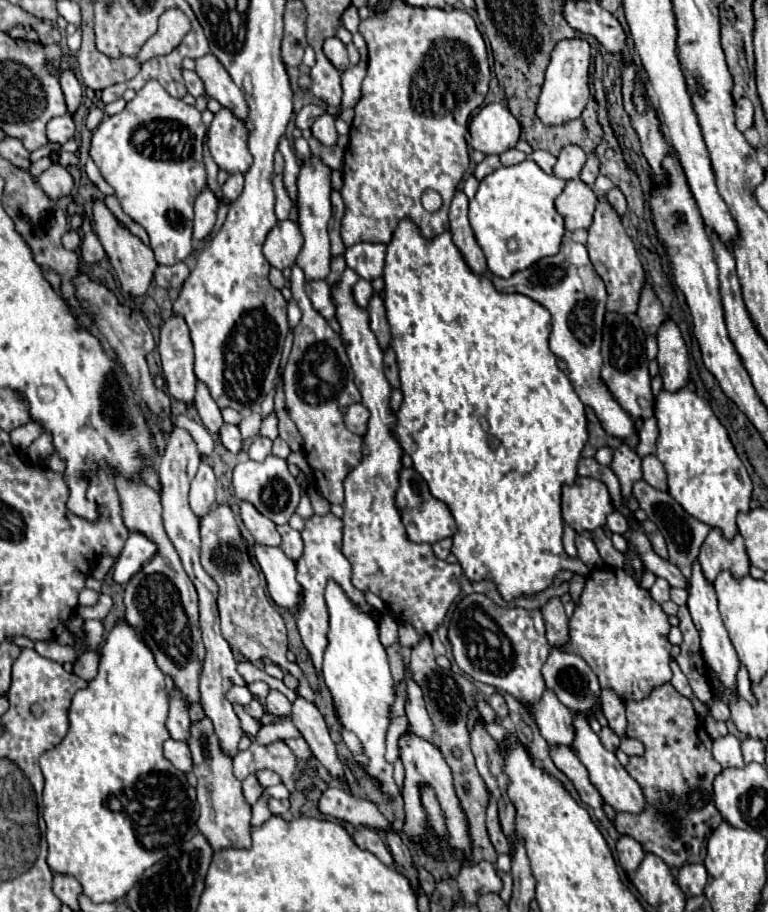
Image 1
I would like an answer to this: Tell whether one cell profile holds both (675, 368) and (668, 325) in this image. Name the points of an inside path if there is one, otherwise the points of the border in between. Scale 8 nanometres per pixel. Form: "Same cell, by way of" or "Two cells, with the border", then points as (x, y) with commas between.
Same cell, by way of (669, 354)

